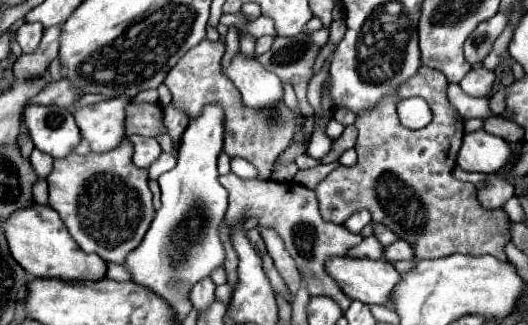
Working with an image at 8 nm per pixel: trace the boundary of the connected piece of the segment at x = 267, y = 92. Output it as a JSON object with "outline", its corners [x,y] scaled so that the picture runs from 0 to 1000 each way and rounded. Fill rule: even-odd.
{"outline":[[[449,163],[434,200],[419,206],[426,237],[453,274],[460,317],[479,335],[521,329],[536,305],[536,268],[525,231],[509,225],[483,175]]]}

